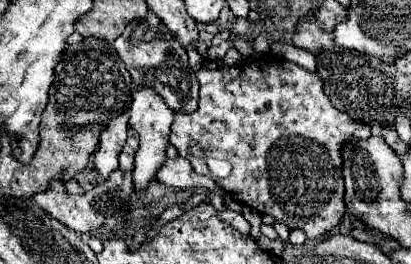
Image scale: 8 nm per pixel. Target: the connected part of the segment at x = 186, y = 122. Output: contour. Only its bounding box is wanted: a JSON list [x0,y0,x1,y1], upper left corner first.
[169,57,371,239]

